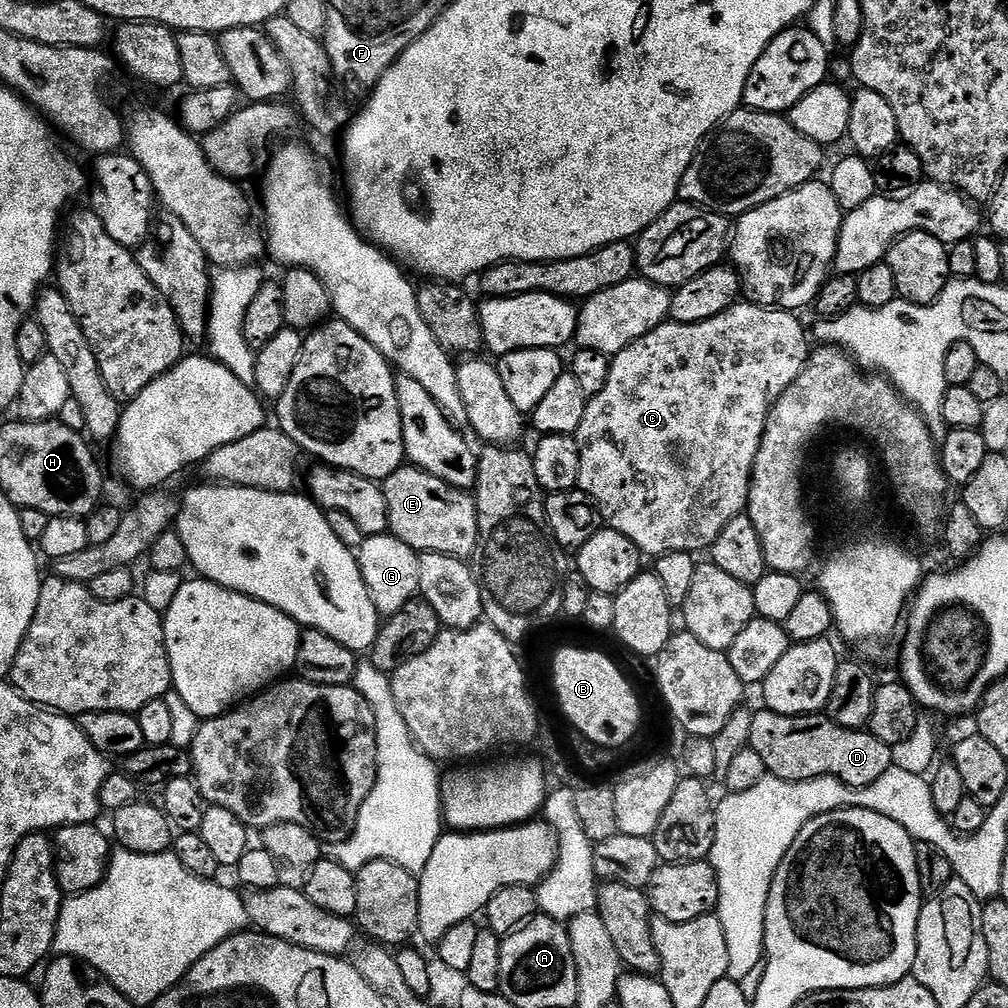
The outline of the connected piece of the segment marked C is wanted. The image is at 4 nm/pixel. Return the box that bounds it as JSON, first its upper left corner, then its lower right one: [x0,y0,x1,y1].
[574,302,810,558]

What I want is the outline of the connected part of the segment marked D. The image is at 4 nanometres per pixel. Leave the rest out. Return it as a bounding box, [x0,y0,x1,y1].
[750,711,894,788]

